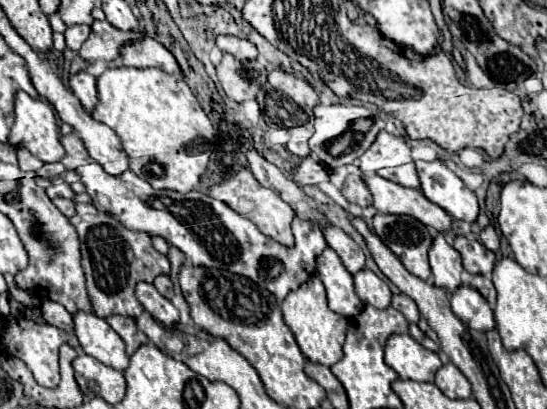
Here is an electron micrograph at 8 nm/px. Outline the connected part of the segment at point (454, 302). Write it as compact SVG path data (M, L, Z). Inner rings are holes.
M461 285L457 291L453 291L449 295L451 301L451 309L453 313L471 329L487 333L491 329L495 329L495 317L491 307L487 305L487 301L481 297L479 291Z

